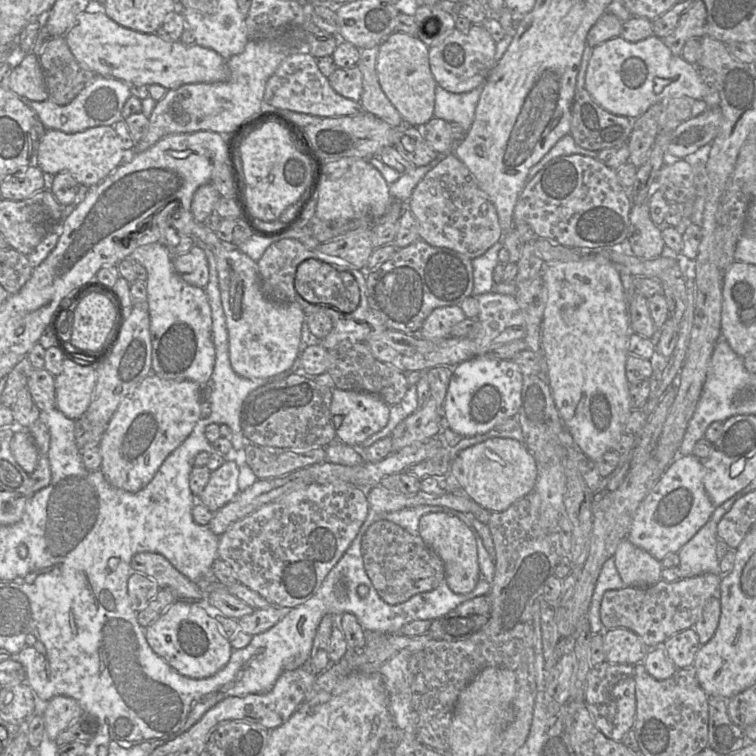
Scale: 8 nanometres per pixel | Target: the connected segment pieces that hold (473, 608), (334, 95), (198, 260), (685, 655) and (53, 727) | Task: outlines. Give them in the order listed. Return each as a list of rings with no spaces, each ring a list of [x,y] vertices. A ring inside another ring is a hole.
[[[488,595],[475,597],[447,614],[431,621],[427,635],[437,641],[463,641],[480,631],[488,622],[491,602]]]
[[[297,51],[282,61],[266,83],[264,101],[277,109],[319,116],[352,116],[366,112],[360,102],[345,98],[330,85],[318,68],[317,59],[307,51]]]
[[[193,246],[188,253],[173,258],[175,272],[188,284],[204,289],[209,281],[209,266],[202,248]]]
[[[689,628],[668,638],[663,647],[677,669],[683,669],[692,667],[701,644],[694,628]]]
[[[58,695],[50,699],[43,713],[48,738],[55,741],[58,734],[67,729],[82,712],[78,702],[71,697]]]

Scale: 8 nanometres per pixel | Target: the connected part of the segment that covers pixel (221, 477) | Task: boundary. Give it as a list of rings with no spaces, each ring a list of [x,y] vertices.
[[[226,461],[220,468],[211,472],[208,484],[196,497],[196,504],[203,504],[212,512],[217,512],[240,493],[239,475],[237,463]]]

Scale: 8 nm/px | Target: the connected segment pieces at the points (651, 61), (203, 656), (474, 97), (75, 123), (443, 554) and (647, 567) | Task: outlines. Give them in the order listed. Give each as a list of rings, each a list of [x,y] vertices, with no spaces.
[[[653,35],[638,42],[628,42],[618,36],[593,48],[585,74],[584,89],[603,109],[632,120],[643,115],[656,103],[664,103],[665,107],[665,102],[671,98],[687,96],[694,100],[703,100],[705,95],[699,67],[688,63],[681,56],[673,55],[664,41]]]
[[[176,600],[155,621],[145,628],[146,640],[151,649],[179,674],[193,678],[208,678],[220,671],[229,662],[233,648],[224,636],[216,620],[211,617],[204,603]]]
[[[436,83],[434,117],[459,124],[465,132],[471,127],[484,83],[465,93],[446,91]]]
[[[99,77],[67,105],[58,105],[50,99],[32,101],[23,96],[19,99],[35,111],[46,130],[73,134],[96,126],[114,126],[122,119],[122,109],[131,95],[128,83],[113,77]]]
[[[444,512],[428,513],[419,520],[419,535],[444,562],[449,588],[458,594],[471,592],[481,578],[477,544],[471,529],[456,516]]]
[[[627,538],[614,554],[616,568],[626,586],[648,587],[662,580],[662,564],[651,554],[636,547]]]

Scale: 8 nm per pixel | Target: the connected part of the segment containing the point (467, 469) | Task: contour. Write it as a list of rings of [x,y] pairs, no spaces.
[[[499,437],[460,451],[451,463],[450,473],[470,499],[490,512],[504,511],[533,491],[537,478],[536,460],[526,445]]]

